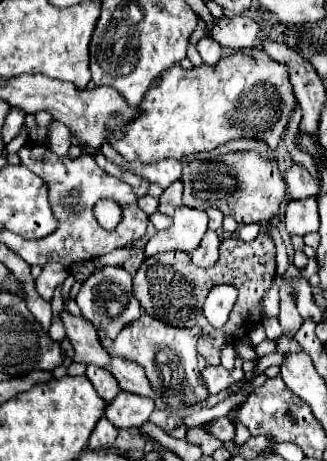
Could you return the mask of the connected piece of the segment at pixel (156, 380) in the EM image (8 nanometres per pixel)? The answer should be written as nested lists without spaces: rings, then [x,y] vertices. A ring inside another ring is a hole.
[[[143,314],[143,318],[139,318],[139,322],[133,322],[131,326],[127,326],[127,330],[123,330],[123,334],[119,334],[119,338],[115,338],[115,342],[111,342],[109,338],[103,338],[103,334],[99,334],[103,348],[111,354],[111,356],[119,356],[131,362],[137,362],[147,378],[153,390],[157,390],[163,398],[163,402],[169,408],[191,408],[197,404],[205,404],[209,398],[209,390],[201,380],[201,372],[197,368],[197,350],[195,344],[199,340],[201,332],[199,326],[193,328],[175,328],[175,326],[167,326],[165,322],[159,322],[147,314]]]

